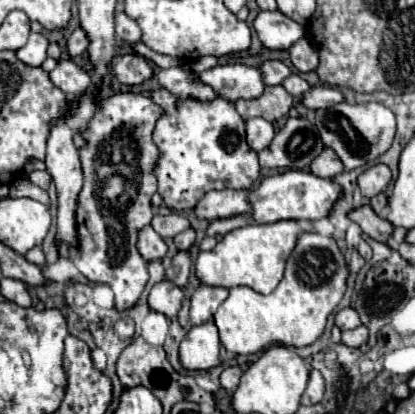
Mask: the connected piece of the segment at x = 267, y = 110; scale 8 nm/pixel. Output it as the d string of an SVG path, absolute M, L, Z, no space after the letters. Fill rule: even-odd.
M266 86L264 94L256 100L236 100L236 110L242 120L262 116L268 122L276 122L280 116L286 116L292 108L292 96L284 86Z

